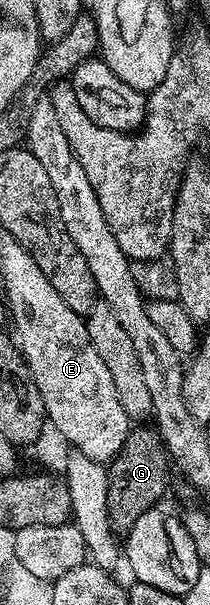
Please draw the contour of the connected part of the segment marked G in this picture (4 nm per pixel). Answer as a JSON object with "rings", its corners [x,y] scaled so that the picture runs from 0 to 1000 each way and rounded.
{"rings":[[[624,706],[590,737],[514,767],[514,856],[548,883],[619,879],[629,869],[648,869],[648,856],[748,835],[733,831],[790,813],[790,774],[790,739],[748,707]]]}

